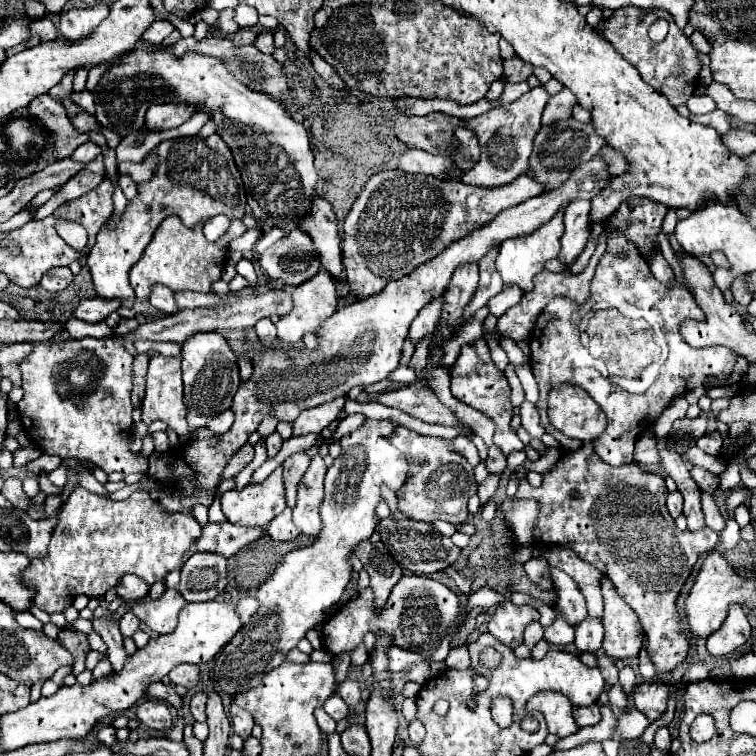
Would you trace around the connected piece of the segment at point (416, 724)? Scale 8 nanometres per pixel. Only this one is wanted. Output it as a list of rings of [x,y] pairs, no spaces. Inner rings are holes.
[[[413,721],[409,723],[409,739],[413,741],[413,745],[419,745],[425,737],[425,727],[421,725],[421,721]]]

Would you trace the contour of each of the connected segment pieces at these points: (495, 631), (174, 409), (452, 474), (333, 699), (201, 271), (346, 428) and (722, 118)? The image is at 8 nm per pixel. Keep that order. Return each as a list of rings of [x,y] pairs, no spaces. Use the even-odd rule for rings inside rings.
[[[509,599],[499,603],[487,623],[487,631],[509,649],[523,643],[523,631],[529,623],[539,621],[539,611],[529,605],[513,605]]]
[[[153,355],[149,361],[149,371],[147,371],[147,391],[145,399],[141,403],[143,411],[143,423],[151,425],[153,421],[165,421],[179,437],[189,433],[187,427],[187,407],[183,403],[183,381],[181,381],[181,357],[165,357],[165,355]]]
[[[397,425],[391,443],[399,451],[403,451],[411,465],[409,477],[403,489],[399,489],[397,493],[397,509],[405,517],[415,521],[447,521],[451,525],[465,523],[469,515],[467,501],[477,493],[477,481],[473,477],[473,467],[469,465],[469,461],[461,453],[451,449],[451,441],[441,437],[425,437],[407,427]]]
[[[331,695],[331,697],[325,701],[323,709],[325,709],[325,711],[327,711],[335,721],[345,719],[345,717],[347,717],[347,713],[349,713],[349,709],[347,709],[345,701],[343,701],[339,695]]]
[[[171,215],[167,217],[155,231],[151,243],[147,245],[147,249],[143,251],[141,259],[133,265],[131,269],[131,287],[135,289],[135,297],[139,301],[147,301],[149,299],[149,293],[151,293],[151,285],[155,283],[161,283],[161,285],[167,285],[171,287],[173,291],[209,291],[211,289],[211,283],[221,279],[221,271],[227,263],[227,257],[229,257],[229,243],[243,235],[245,231],[245,225],[243,221],[239,219],[233,219],[231,221],[231,227],[229,231],[217,239],[215,243],[209,243],[203,235],[203,221],[199,225],[195,225],[195,229],[189,229],[181,223],[179,217]]]
[[[353,413],[353,415],[347,415],[347,417],[341,421],[339,429],[333,433],[335,441],[339,441],[343,435],[347,435],[347,433],[351,433],[351,431],[359,429],[359,425],[363,425],[363,421],[367,421],[367,417],[365,417],[365,415],[361,415],[361,413]]]
[[[715,109],[713,113],[707,113],[707,115],[689,115],[689,119],[691,121],[699,121],[699,123],[705,121],[705,125],[713,127],[719,135],[723,135],[723,133],[727,133],[731,129],[731,125],[727,121],[727,113],[719,111],[719,109]]]

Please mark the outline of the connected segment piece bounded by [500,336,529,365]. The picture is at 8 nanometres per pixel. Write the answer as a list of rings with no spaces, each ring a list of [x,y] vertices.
[[[500,336],[500,345],[513,365],[525,365],[525,363],[529,363],[529,357],[519,349],[517,343],[512,339]]]

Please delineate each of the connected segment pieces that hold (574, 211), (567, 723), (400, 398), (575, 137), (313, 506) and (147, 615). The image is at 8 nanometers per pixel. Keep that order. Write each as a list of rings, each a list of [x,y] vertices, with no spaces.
[[[571,201],[565,211],[565,233],[557,259],[565,265],[577,261],[589,239],[589,201]]]
[[[539,693],[527,703],[527,707],[539,709],[545,715],[549,733],[555,733],[561,739],[579,731],[571,713],[571,703],[561,693]]]
[[[413,381],[407,387],[395,389],[395,391],[387,391],[381,393],[377,397],[377,401],[381,405],[399,409],[411,417],[417,417],[425,423],[439,423],[439,425],[463,425],[459,423],[459,419],[455,417],[453,411],[449,411],[437,397],[433,391],[429,389],[419,389],[419,381]]]
[[[573,117],[563,121],[553,121],[551,125],[543,125],[535,137],[535,149],[531,153],[527,175],[539,177],[535,181],[541,181],[541,185],[547,185],[547,189],[557,189],[559,185],[563,185],[563,181],[567,181],[571,169],[595,157],[603,145],[605,145],[603,137],[595,133],[591,123],[579,123]]]
[[[315,455],[297,489],[297,505],[293,509],[293,521],[301,529],[301,533],[311,535],[311,537],[317,537],[319,527],[321,527],[319,505],[323,501],[325,471],[327,467],[323,463],[323,457]]]
[[[167,589],[159,599],[133,605],[133,613],[155,633],[167,635],[177,627],[177,615],[185,601],[177,589]]]

